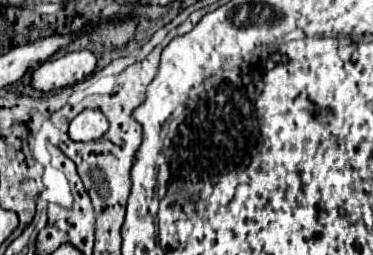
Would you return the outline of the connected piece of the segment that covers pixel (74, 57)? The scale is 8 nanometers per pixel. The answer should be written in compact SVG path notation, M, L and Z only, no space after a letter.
M88 50L70 52L58 60L46 60L38 64L32 72L30 86L40 92L52 92L56 88L72 86L92 74L96 68L96 58Z

